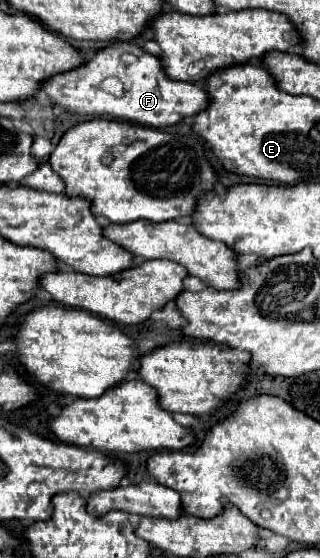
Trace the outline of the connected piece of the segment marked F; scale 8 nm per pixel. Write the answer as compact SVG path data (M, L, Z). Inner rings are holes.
M127 41L111 43L79 69L59 73L47 79L41 89L69 113L95 115L95 117L111 115L113 119L125 119L155 129L177 125L185 117L195 117L209 103L209 93L205 93L203 85L169 79L159 57ZM109 79L121 81L123 95L115 95L107 87Z

